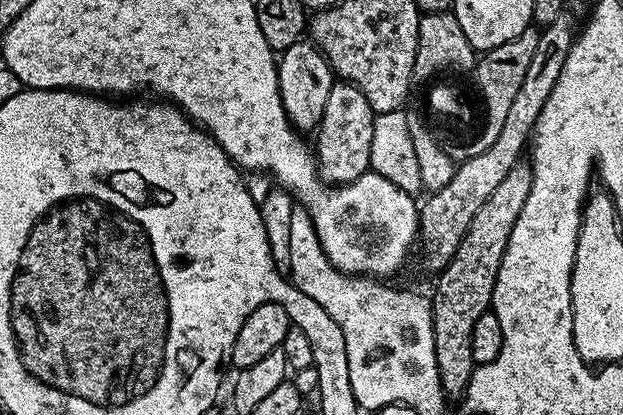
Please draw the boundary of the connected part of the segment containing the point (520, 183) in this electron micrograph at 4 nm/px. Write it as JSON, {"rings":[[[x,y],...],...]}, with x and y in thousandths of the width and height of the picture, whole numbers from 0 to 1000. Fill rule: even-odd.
{"rings":[[[851,393],[825,395],[817,419],[811,419],[811,429],[799,443],[798,458],[791,458],[785,477],[778,477],[759,535],[753,535],[753,554],[746,554],[746,573],[740,573],[734,612],[727,612],[722,631],[703,658],[698,713],[690,716],[692,793],[705,894],[705,933],[713,957],[742,957],[753,930],[756,896],[764,884],[759,872],[759,786],[766,778],[766,766],[772,766],[772,757],[778,757],[788,740],[817,564],[823,564],[823,545],[836,516],[836,496],[843,496],[843,477],[849,477],[851,455]]]}

